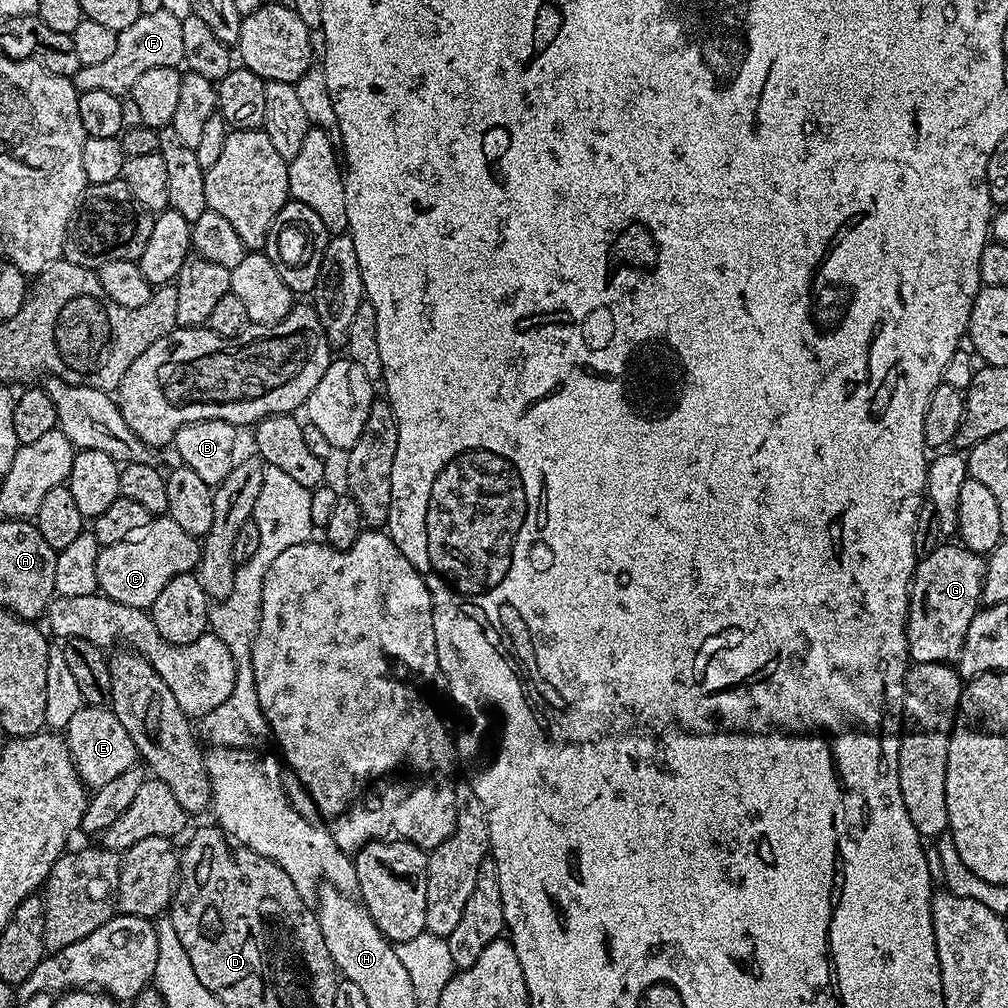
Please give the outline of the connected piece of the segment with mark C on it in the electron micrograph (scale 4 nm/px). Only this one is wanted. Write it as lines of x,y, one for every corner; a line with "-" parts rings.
167,514
157,516
152,525
130,540
103,545
98,554
97,589
122,606
151,609
170,578
192,572
200,563
201,541
186,534

